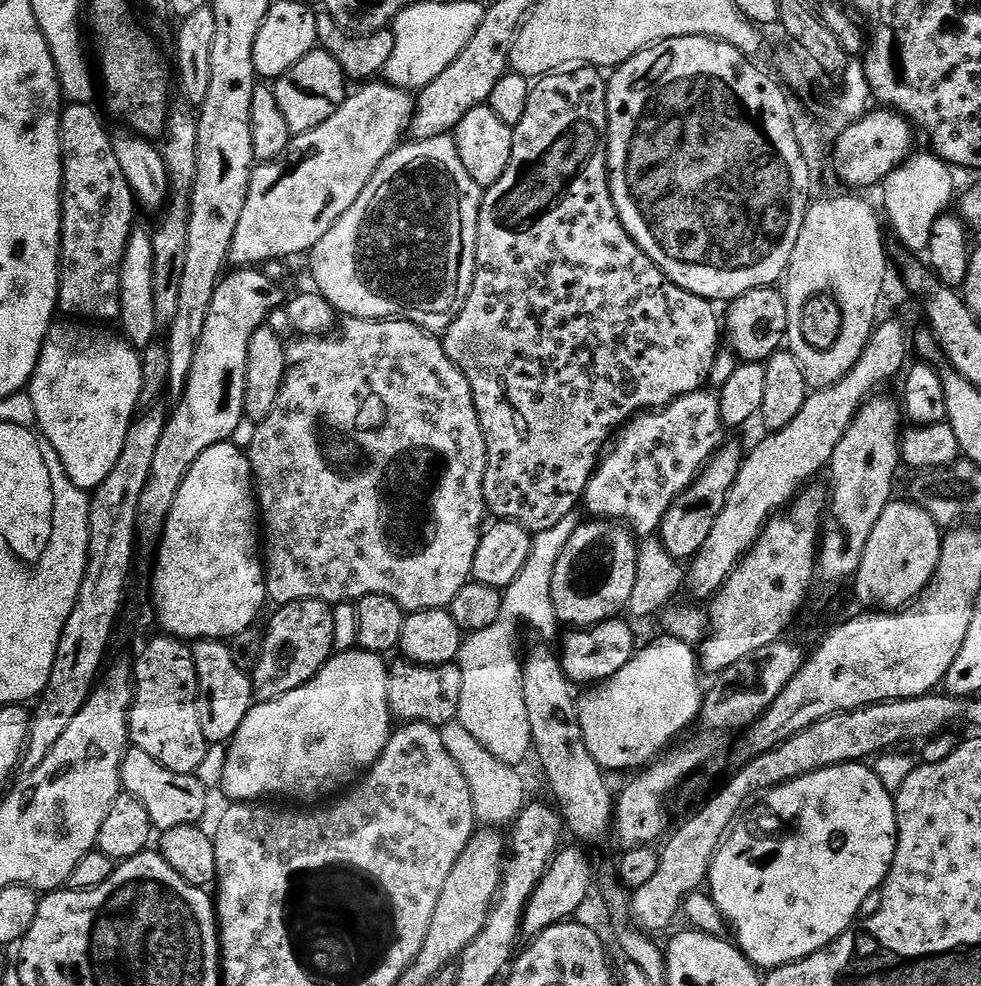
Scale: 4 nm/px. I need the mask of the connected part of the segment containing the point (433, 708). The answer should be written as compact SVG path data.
M400 658L388 674L388 705L393 717L404 724L443 726L459 717L462 698L462 670L459 663L413 664Z

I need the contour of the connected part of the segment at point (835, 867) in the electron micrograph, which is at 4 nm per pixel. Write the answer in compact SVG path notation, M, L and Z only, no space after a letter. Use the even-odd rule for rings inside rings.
M849 762L846 764L835 764L833 768L820 768L814 774L806 774L802 778L791 780L782 786L771 788L768 792L763 793L737 819L728 835L724 837L708 871L706 888L712 900L718 906L721 916L724 917L724 923L730 929L730 932L732 928L733 934L731 933L731 935L734 937L736 947L757 968L771 970L773 968L781 968L787 964L793 964L810 954L814 954L818 950L822 950L827 944L834 943L843 932L853 927L857 923L858 917L865 911L865 909L863 910L864 903L871 896L873 899L880 889L884 887L884 880L888 877L888 871L894 862L895 853L896 802L893 793L886 790L882 782L879 781L876 771L869 767L867 763Z

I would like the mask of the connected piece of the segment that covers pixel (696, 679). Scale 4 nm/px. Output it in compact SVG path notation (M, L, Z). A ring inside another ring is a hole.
M665 634L658 636L653 644L648 644L645 648L643 645L636 655L630 658L630 662L626 662L626 666L622 666L622 670L618 670L618 674L581 691L584 693L580 692L576 701L578 719L582 726L586 747L590 750L590 754L593 755L598 766L609 773L611 771L624 772L627 768L643 769L653 763L665 749L675 745L677 743L675 740L692 723L695 725L699 721L706 688L705 685L700 685L702 669L697 653L692 646L680 642L678 638Z

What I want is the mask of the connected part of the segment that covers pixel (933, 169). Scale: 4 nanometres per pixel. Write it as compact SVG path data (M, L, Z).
M915 153L891 172L881 185L884 194L884 214L903 246L912 251L925 253L933 234L934 222L943 215L953 198L954 176L951 165L935 153Z

